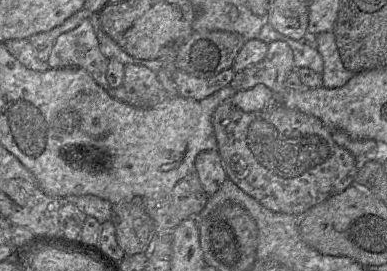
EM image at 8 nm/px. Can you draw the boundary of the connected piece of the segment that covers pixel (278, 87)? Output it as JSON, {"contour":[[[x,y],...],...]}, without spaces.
{"contour":[[[284,41],[269,43],[265,58],[236,73],[229,86],[232,88],[233,96],[239,91],[263,84],[272,91],[270,104],[258,112],[244,112],[233,105],[231,98],[229,113],[220,115],[220,117],[213,115],[212,124],[217,150],[228,179],[265,208],[276,213],[301,217],[315,205],[354,184],[359,169],[356,158],[334,142],[332,130],[326,127],[320,119],[284,106],[285,81],[293,70],[295,67],[293,51],[290,46]]]}

